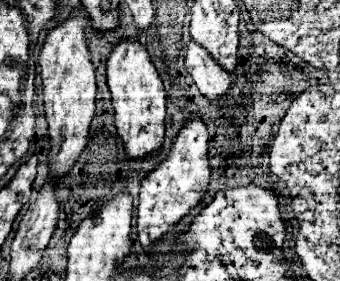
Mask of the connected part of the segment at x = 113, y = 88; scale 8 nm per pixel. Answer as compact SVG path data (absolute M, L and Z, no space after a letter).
M138 40L120 42L108 58L108 88L112 92L114 126L124 142L124 152L130 160L144 160L156 154L164 142L166 98L164 84L148 58L148 52Z

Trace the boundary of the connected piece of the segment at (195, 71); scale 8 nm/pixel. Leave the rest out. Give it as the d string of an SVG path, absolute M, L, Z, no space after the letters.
M188 42L184 62L186 62L188 74L192 76L194 84L198 86L200 94L206 100L210 100L210 102L218 100L230 92L232 76L226 70L222 70L212 60L212 56L202 46L198 46L196 42Z

